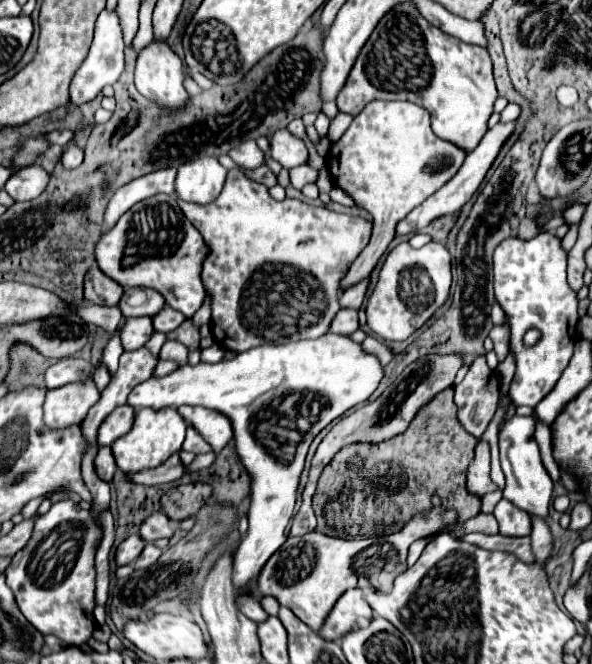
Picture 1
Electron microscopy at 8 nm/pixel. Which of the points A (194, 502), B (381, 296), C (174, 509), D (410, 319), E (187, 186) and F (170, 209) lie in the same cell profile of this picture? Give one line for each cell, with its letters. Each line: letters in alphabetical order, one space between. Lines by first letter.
A C
B D
E
F

